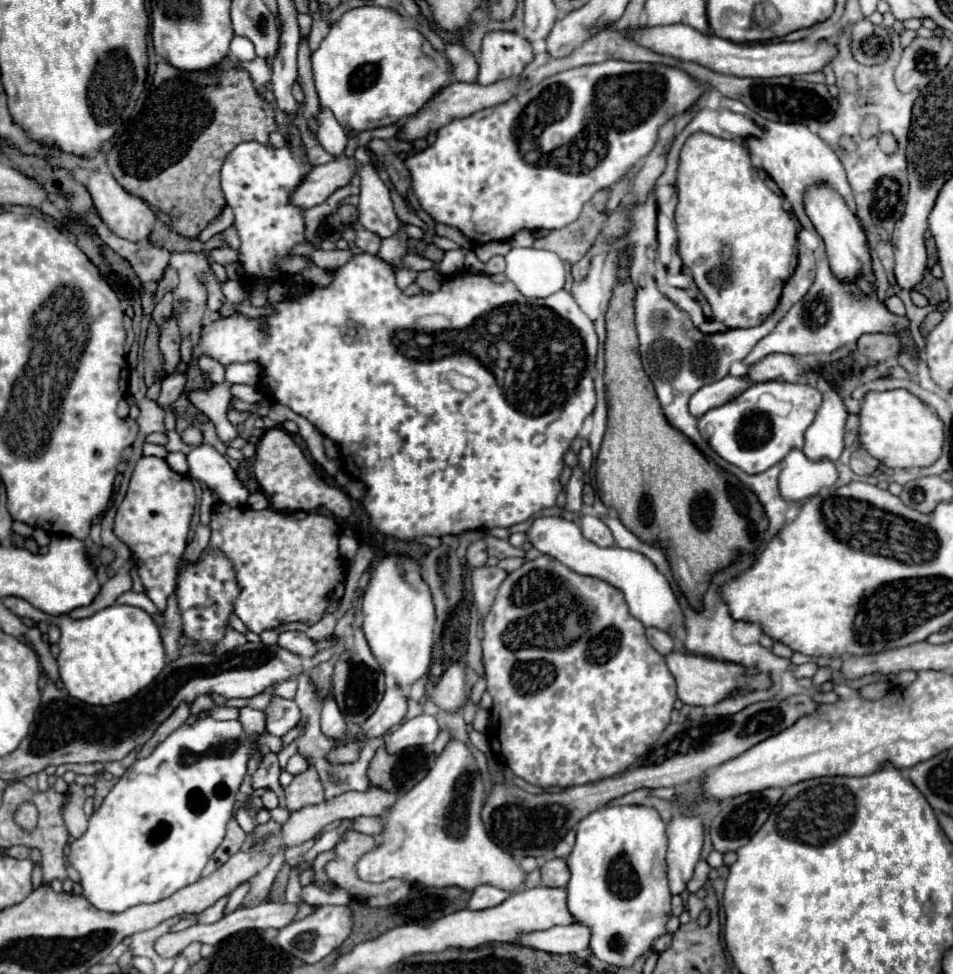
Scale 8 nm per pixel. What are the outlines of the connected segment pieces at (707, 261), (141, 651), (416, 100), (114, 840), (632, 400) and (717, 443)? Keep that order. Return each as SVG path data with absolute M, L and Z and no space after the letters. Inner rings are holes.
M694 133L684 143L680 151L676 187L678 254L682 257L683 267L690 272L698 289L708 299L714 319L724 323L728 329L760 325L778 307L782 287L794 271L798 229L794 219L782 209L782 197L768 189L742 143L720 139L708 133Z
M4 597L4 605L18 615L20 619L28 619L28 615L40 615L40 621L56 623L60 627L60 655L58 655L58 667L60 667L60 679L70 695L76 699L82 699L90 705L110 705L120 703L124 699L134 697L142 687L150 685L154 677L164 669L166 665L166 653L160 639L160 629L156 621L140 607L132 605L110 605L106 609L96 611L90 617L84 619L72 619L70 615L48 615L36 607L32 607L28 601L20 597Z
M358 7L346 11L338 23L334 23L320 47L312 53L314 87L322 109L330 109L336 121L346 131L366 131L376 127L394 125L400 119L416 115L434 93L438 93L450 77L450 63L442 57L404 15L384 7Z
M204 717L204 719L198 719L196 723L192 725L182 725L178 727L176 731L172 731L154 751L150 757L144 757L144 759L138 759L136 763L132 763L128 767L128 771L120 777L120 781L114 785L114 789L106 795L104 803L100 805L100 809L96 809L90 817L90 823L88 823L88 831L76 839L70 847L70 865L80 873L80 883L82 883L82 895L98 909L102 911L110 911L110 913L120 913L120 911L126 911L128 907L134 907L138 903L156 903L160 899L166 899L170 897L174 891L190 885L190 883L196 883L200 879L200 873L206 865L206 861L212 857L212 853L216 851L216 847L222 843L224 839L224 833L226 833L226 823L228 819L232 817L234 813L234 805L236 805L236 799L238 799L238 789L240 789L240 783L246 775L246 763L248 763L248 753L250 753L250 741L248 741L248 735L244 733L242 725L238 721L218 721L218 719L212 719L212 717Z
M626 277L620 285L614 287L614 295L610 299L606 311L606 403L608 403L608 427L606 435L596 459L596 487L600 499L606 507L614 507L622 523L634 531L640 539L658 541L666 547L670 561L684 559L690 575L696 583L698 595L702 595L712 579L712 575L738 559L740 551L754 551L759 546L752 537L748 515L752 515L754 507L760 507L760 501L750 501L750 491L744 483L740 483L734 475L722 475L720 467L708 457L678 429L674 429L666 417L662 421L662 407L654 393L652 381L642 371L642 361L638 355L638 335L634 327L634 285Z
M754 383L738 399L704 413L698 419L698 429L722 459L746 473L762 473L780 463L790 449L804 447L804 433L820 405L822 393L808 383Z

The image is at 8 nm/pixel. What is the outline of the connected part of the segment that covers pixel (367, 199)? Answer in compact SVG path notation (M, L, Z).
M360 147L354 153L354 157L362 163L362 169L360 169L362 191L360 191L360 203L358 203L360 225L380 235L382 239L388 235L394 235L394 231L398 231L398 217L394 213L388 187L378 177L372 165L372 157L364 147Z

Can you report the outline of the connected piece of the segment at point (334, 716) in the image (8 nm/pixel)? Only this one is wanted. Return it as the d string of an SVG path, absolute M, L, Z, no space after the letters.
M330 693L320 697L320 707L322 707L322 731L332 739L342 737L346 721L342 719L342 713L338 711L338 705L334 703L334 697Z

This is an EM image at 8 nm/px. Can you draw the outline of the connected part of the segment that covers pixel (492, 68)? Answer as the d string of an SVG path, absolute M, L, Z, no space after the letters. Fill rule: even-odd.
M492 31L482 39L478 83L490 85L502 79L518 77L532 59L532 47L520 33Z

